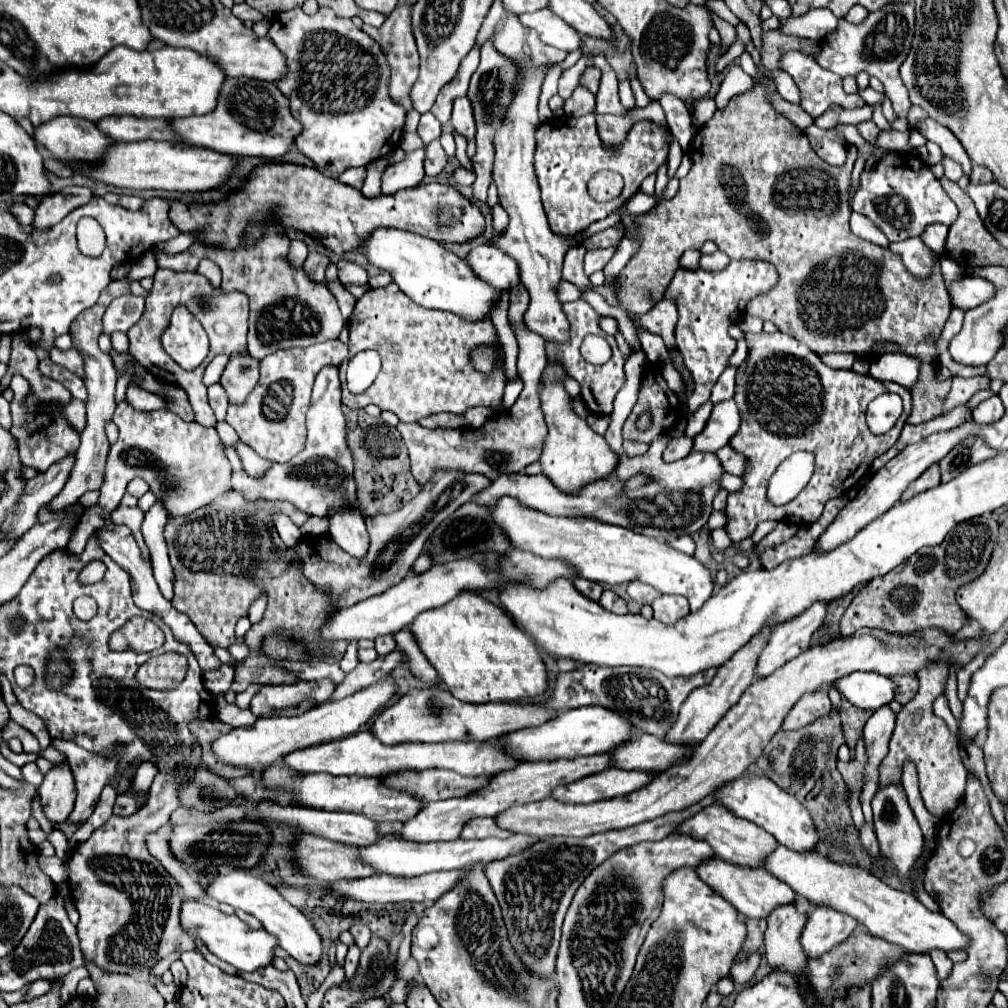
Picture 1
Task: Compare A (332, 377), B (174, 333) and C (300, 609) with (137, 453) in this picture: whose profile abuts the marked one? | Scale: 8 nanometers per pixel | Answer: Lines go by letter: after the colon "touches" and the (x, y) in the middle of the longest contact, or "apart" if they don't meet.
A: touches (231, 480)
B: apart
C: touches (201, 507)

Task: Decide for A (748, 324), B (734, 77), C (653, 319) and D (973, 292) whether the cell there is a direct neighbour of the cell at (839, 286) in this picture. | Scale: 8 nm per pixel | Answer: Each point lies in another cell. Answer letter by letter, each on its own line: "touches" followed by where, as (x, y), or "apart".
A: touches (755, 316)
B: touches (738, 93)
C: touches (650, 308)
D: touches (948, 298)

